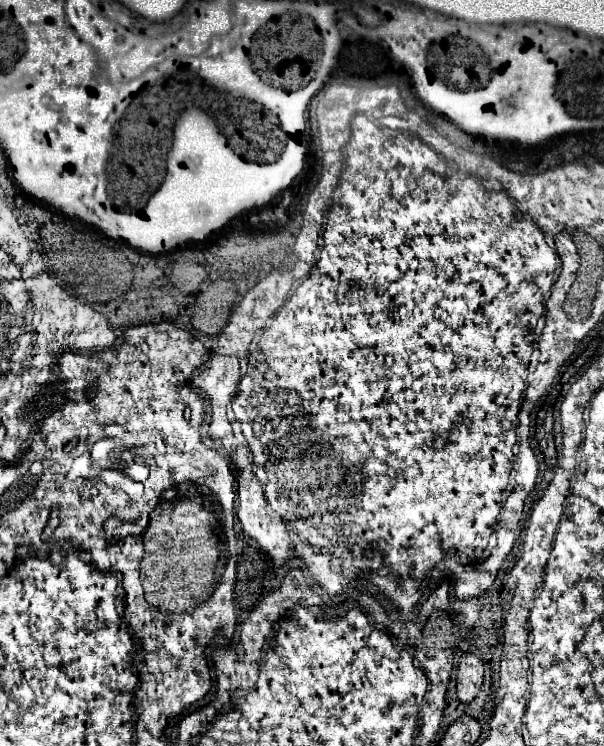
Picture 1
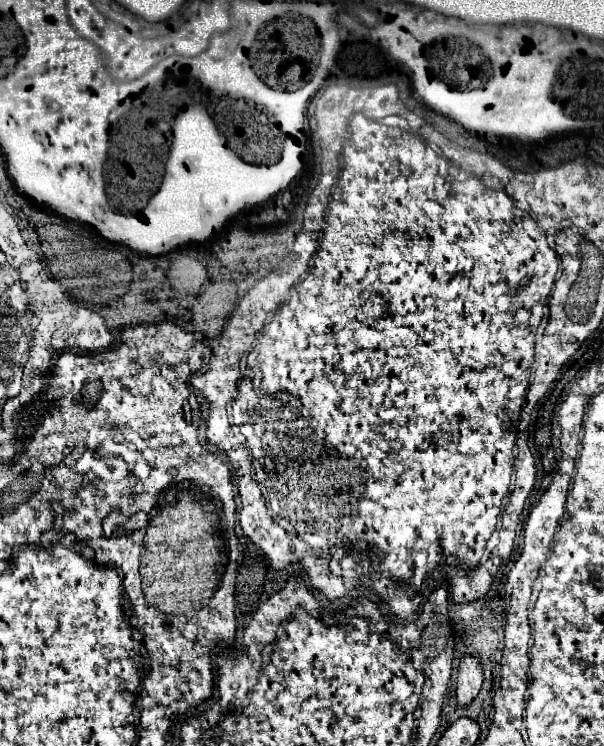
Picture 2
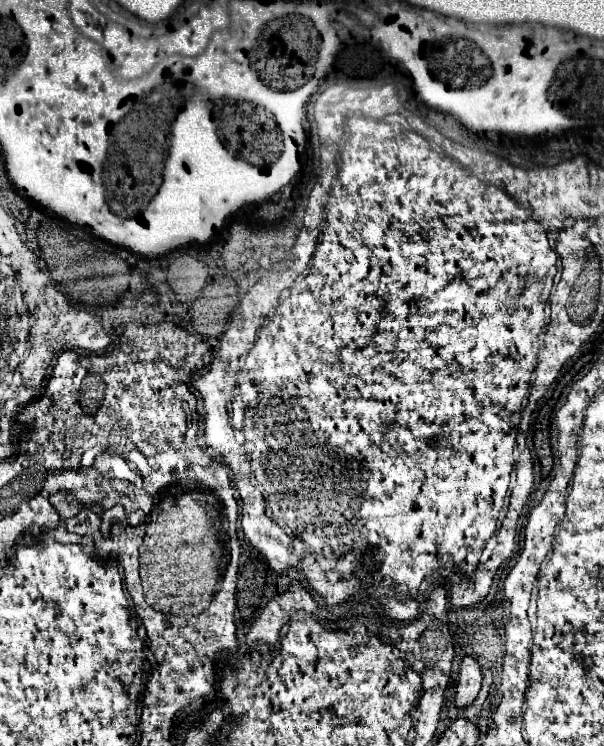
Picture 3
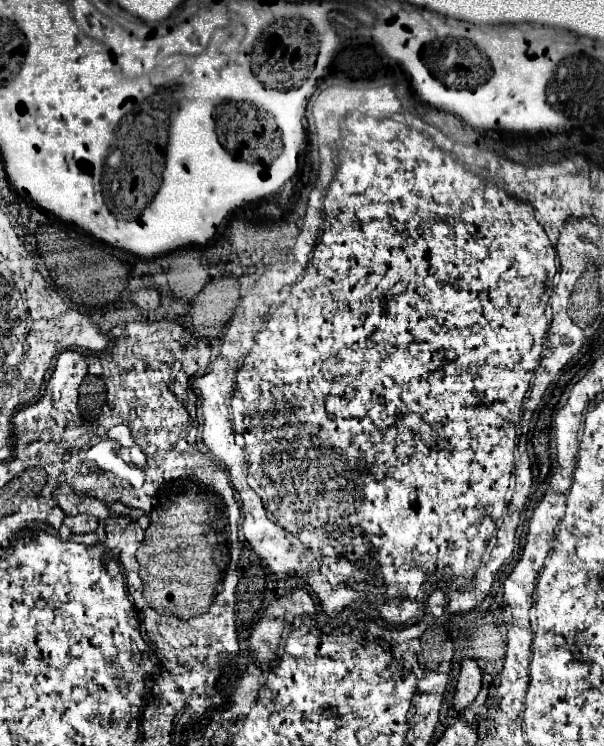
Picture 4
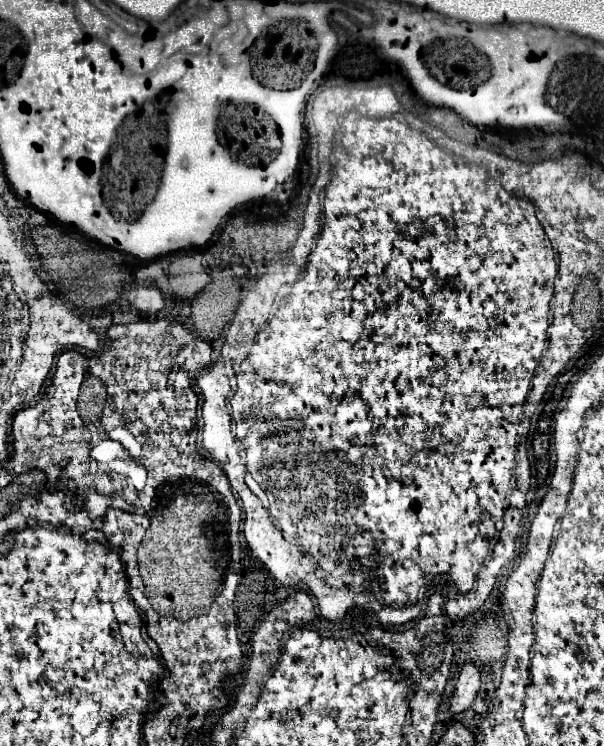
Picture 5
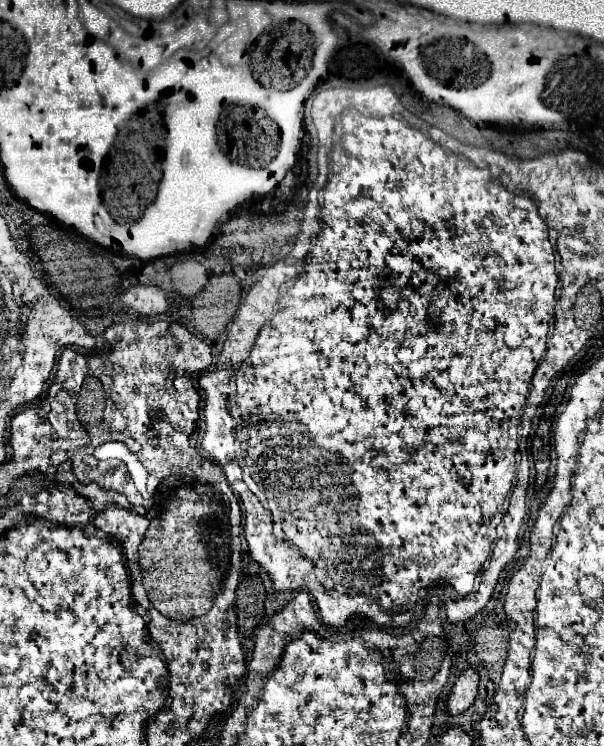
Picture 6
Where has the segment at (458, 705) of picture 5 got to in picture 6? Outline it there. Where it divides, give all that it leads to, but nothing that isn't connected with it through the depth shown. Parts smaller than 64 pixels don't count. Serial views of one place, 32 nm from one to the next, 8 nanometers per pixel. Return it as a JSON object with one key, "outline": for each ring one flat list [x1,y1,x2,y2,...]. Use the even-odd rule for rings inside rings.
{"outline":[[470,666,458,676,458,680,456,680,456,684,448,696,448,712,452,716,462,714,464,710,468,710,472,706,476,692,478,692,478,682,480,682,480,676]]}

